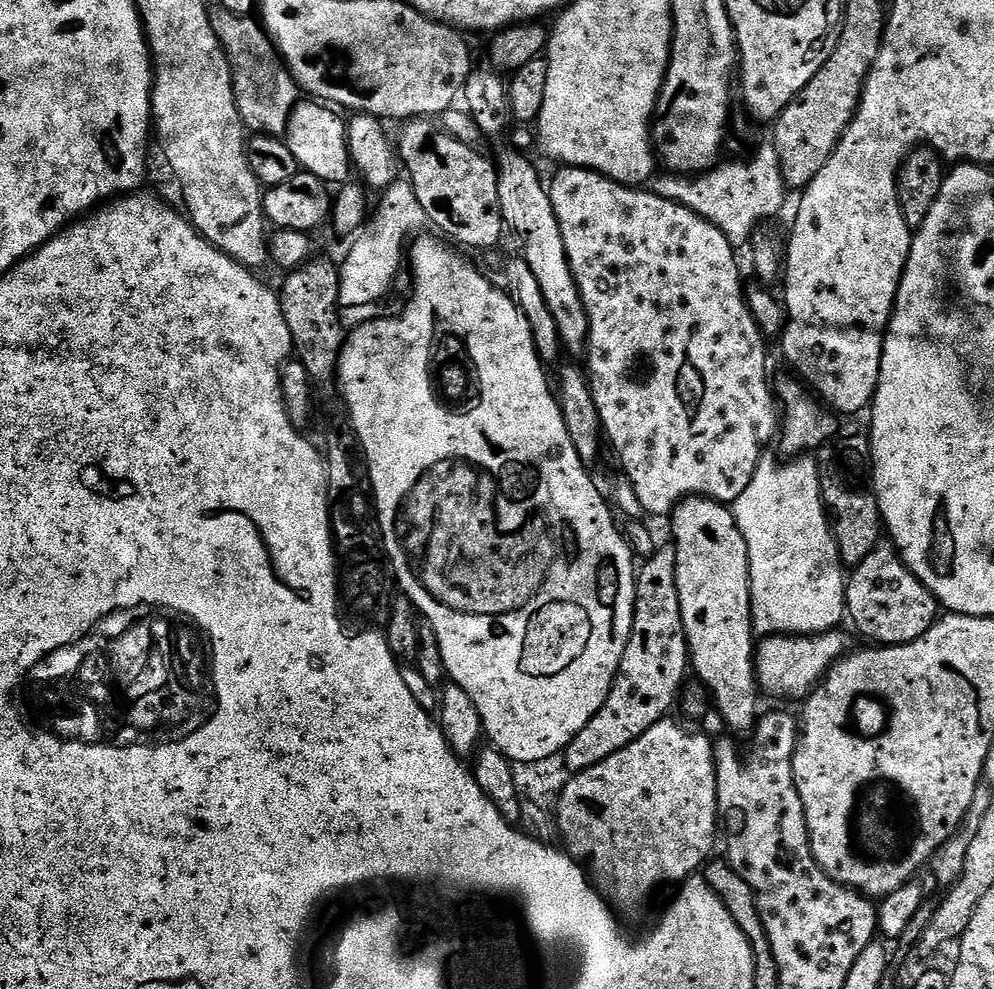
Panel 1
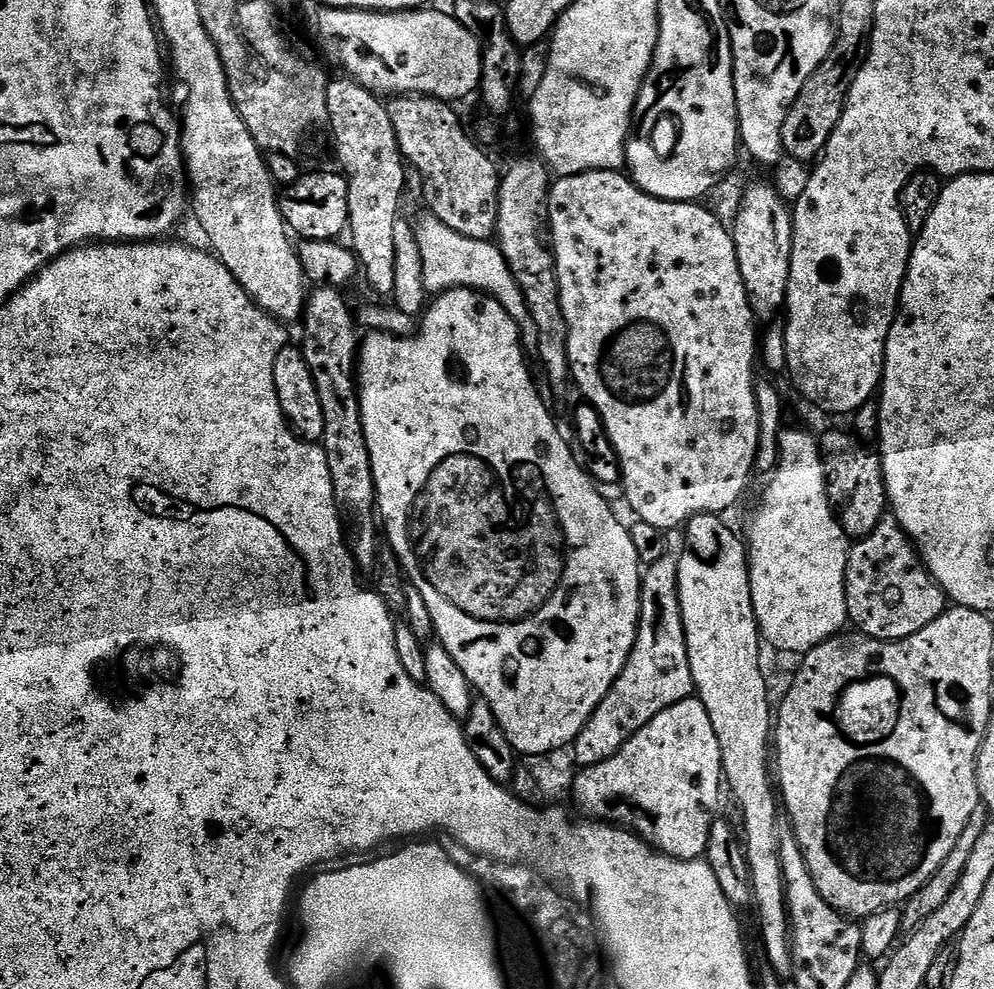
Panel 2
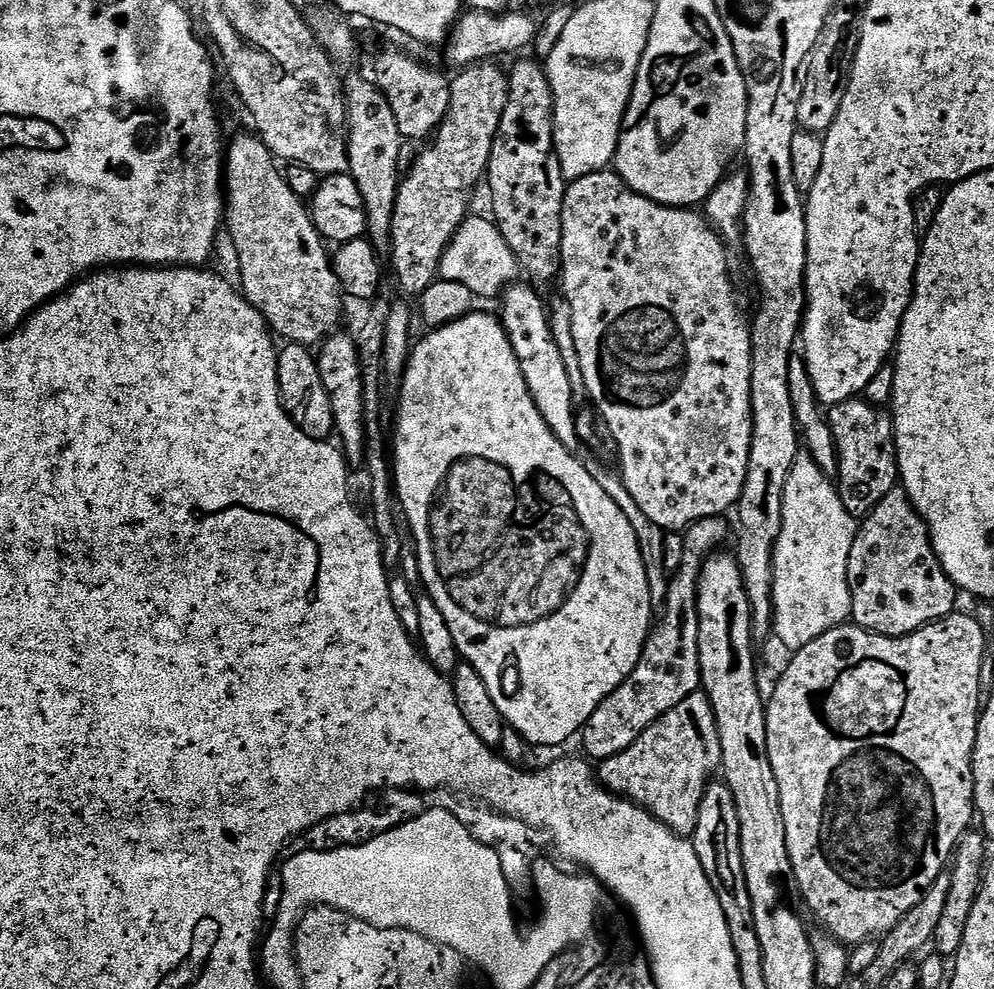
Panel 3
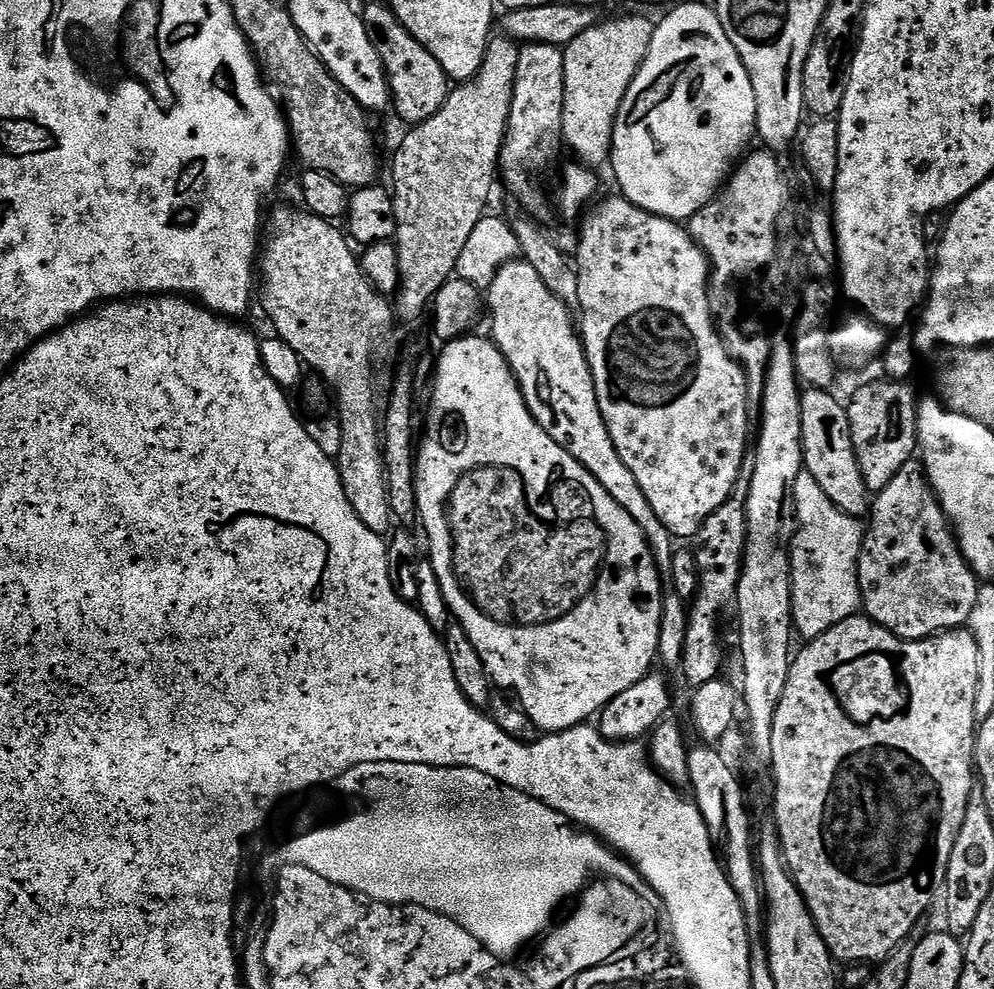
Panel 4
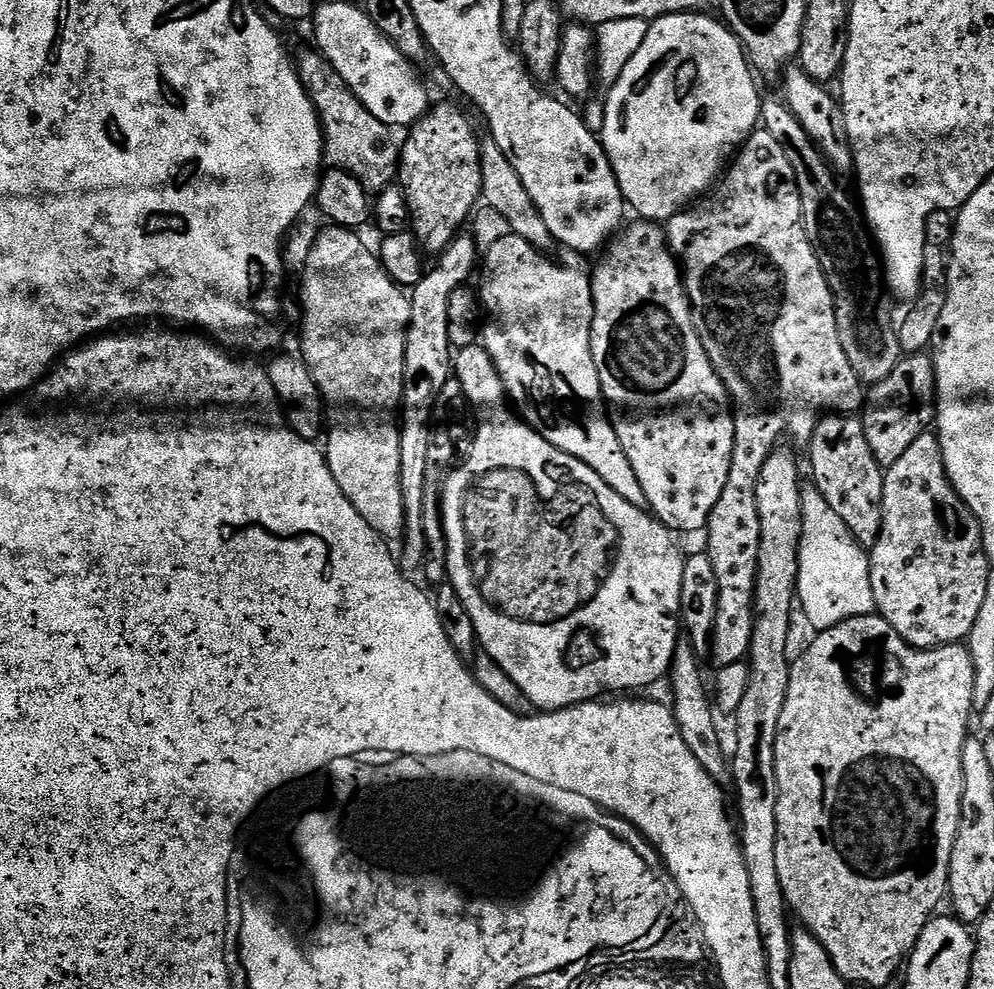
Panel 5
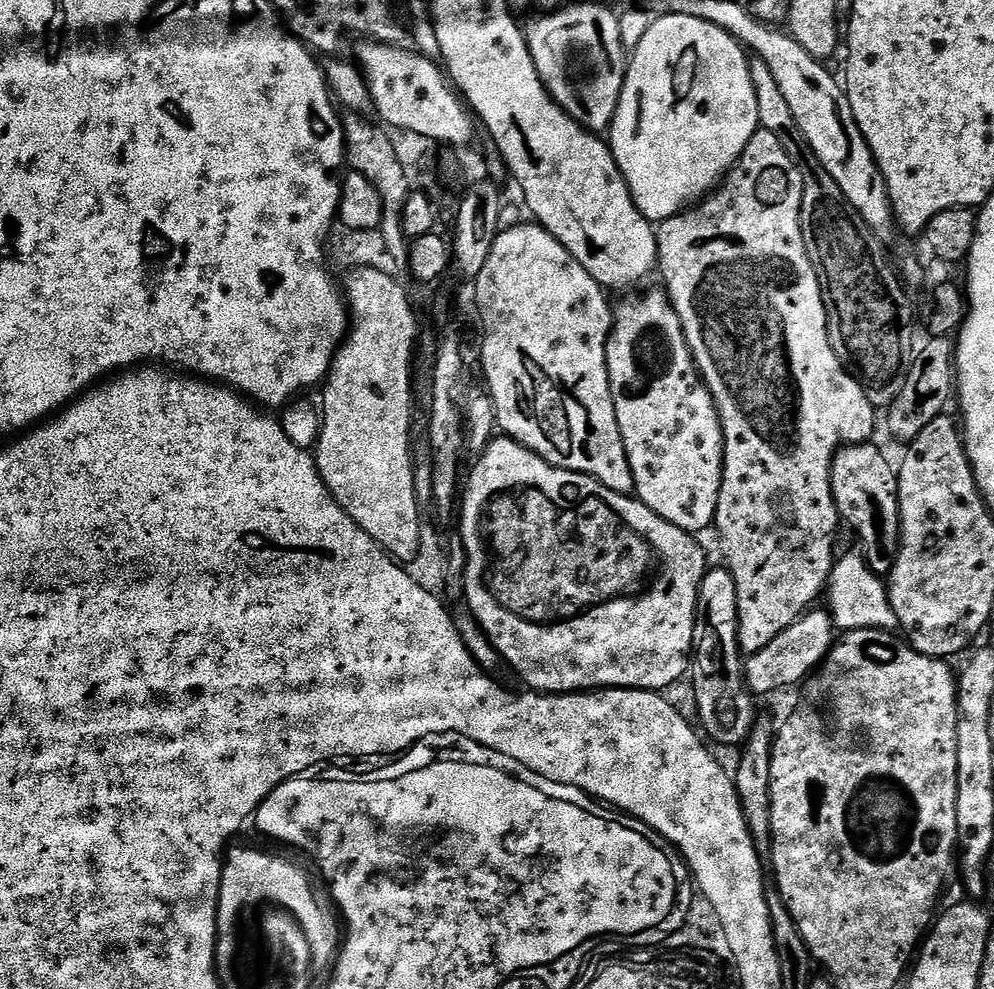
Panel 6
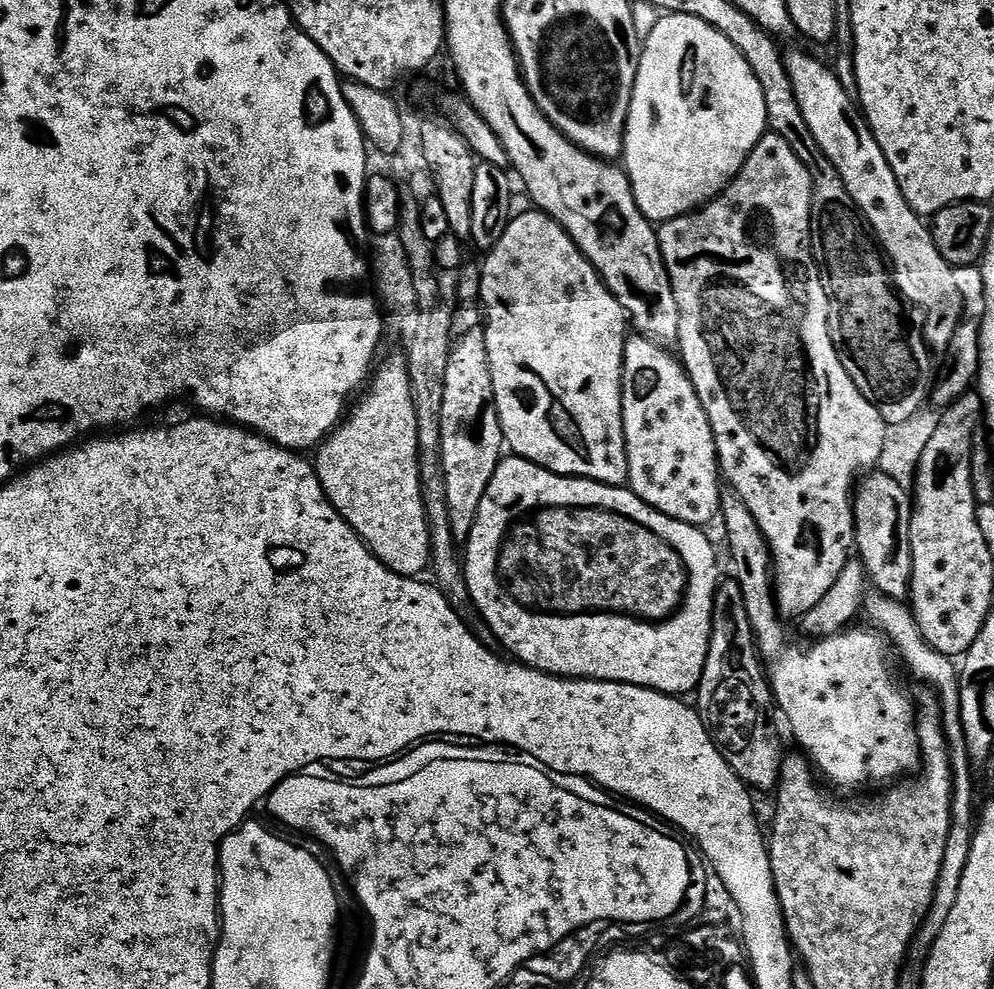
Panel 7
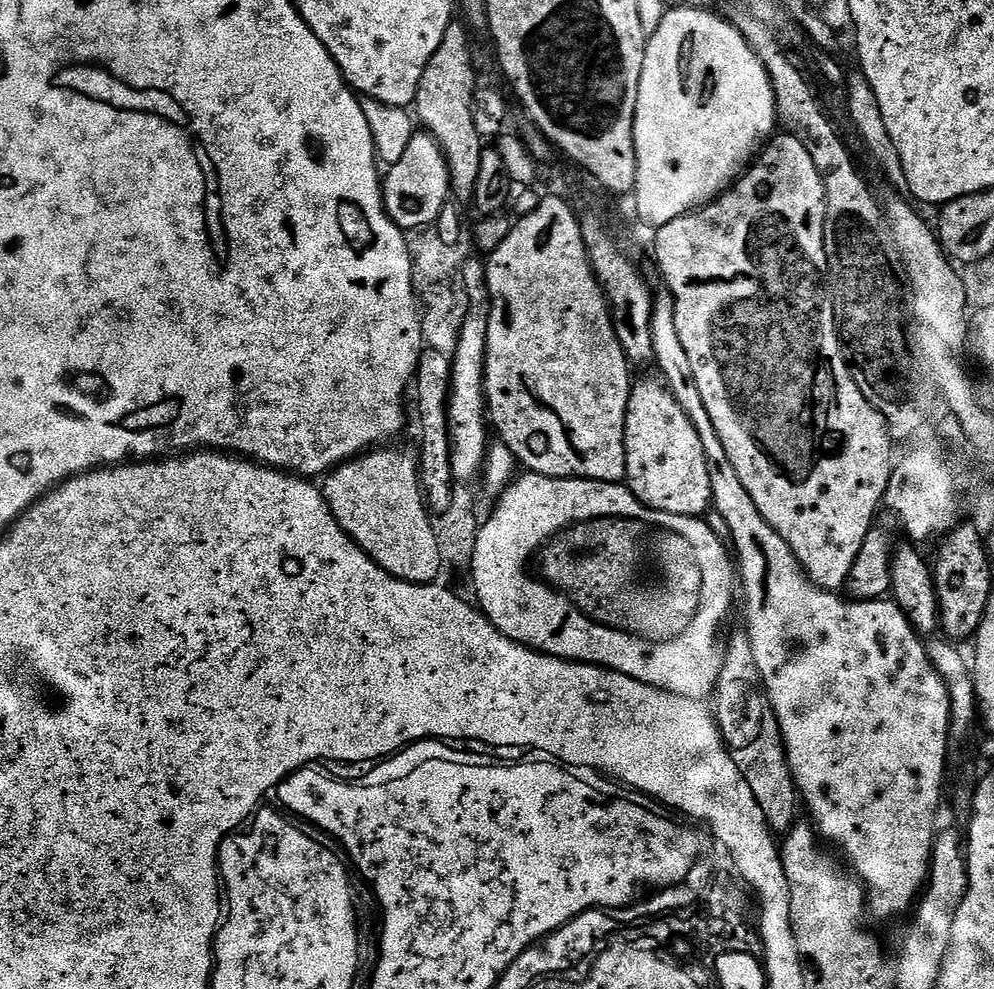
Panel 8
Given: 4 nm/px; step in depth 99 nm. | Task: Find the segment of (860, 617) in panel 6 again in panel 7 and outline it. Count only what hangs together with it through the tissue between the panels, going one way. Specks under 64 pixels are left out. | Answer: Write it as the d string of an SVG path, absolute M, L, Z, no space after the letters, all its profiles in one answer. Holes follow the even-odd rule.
M872 594L867 597L866 614L867 612L869 618L873 620L871 623L883 632L885 637L890 638L895 647L896 644L900 647L901 654L908 659L909 670L924 683L924 686L932 689L938 695L942 705L944 735L948 737L952 757L954 791L952 793L952 830L946 846L946 858L940 875L940 883L936 886L936 897L932 900L932 909L928 911L926 921L927 927L932 927L932 932L938 934L942 930L942 926L946 926L946 918L950 918L950 910L954 910L954 902L960 893L960 883L964 877L974 835L971 772L973 769L970 767L968 746L964 740L964 726L960 720L960 673L957 661L953 657L942 654L934 646L930 646L930 642L926 642L916 621L916 616L907 603L889 599L881 594Z

